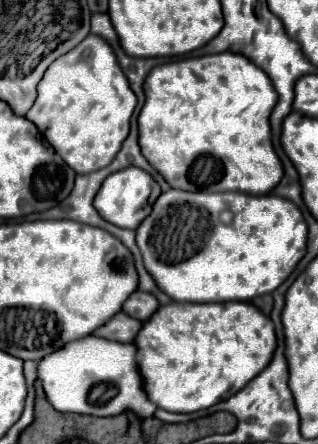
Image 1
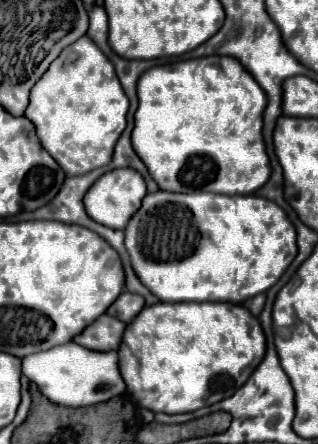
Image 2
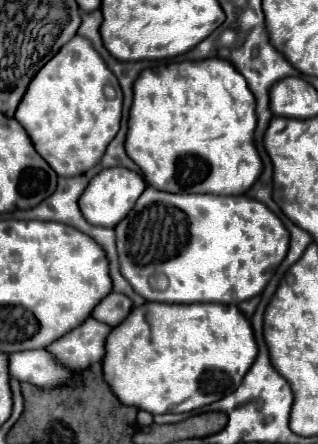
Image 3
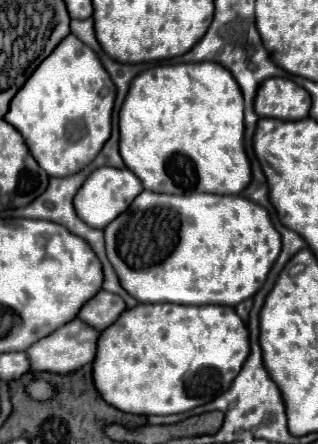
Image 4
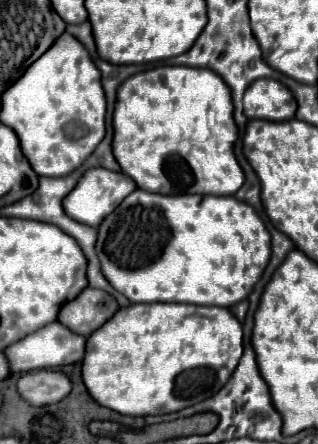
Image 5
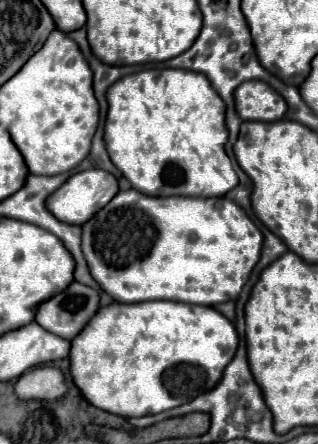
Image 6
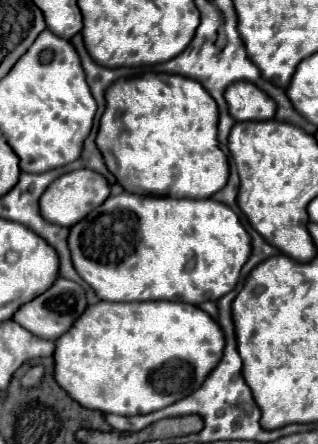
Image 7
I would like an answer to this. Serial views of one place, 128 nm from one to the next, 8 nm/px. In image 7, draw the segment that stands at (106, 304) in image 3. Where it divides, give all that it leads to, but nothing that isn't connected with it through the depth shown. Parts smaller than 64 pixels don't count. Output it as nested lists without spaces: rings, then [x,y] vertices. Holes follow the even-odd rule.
[[[58,278],[50,290],[36,296],[28,304],[24,304],[24,308],[20,308],[20,312],[16,312],[14,320],[36,336],[42,336],[46,340],[58,340],[62,334],[66,334],[72,328],[76,318],[80,318],[86,308],[88,308],[88,302],[86,302],[84,288],[72,280]]]

